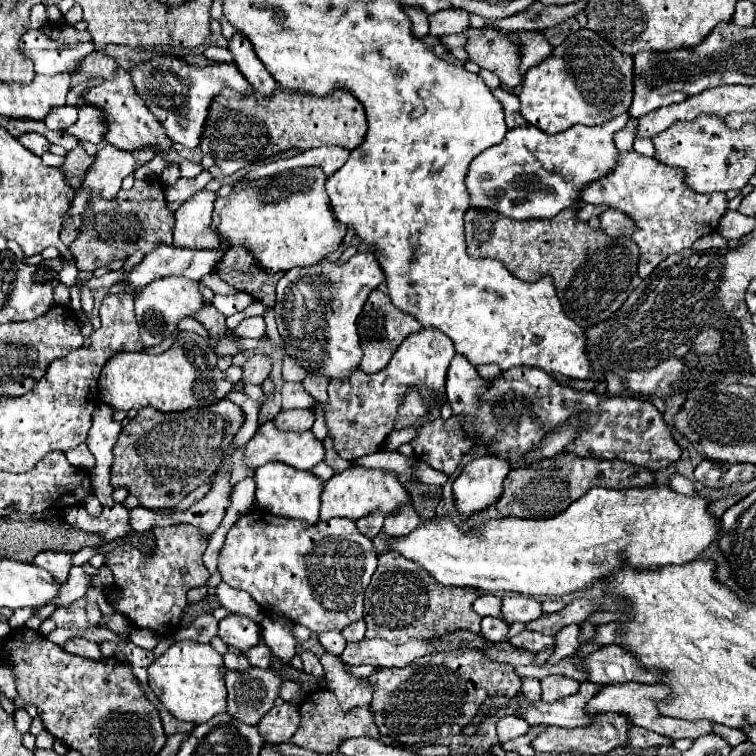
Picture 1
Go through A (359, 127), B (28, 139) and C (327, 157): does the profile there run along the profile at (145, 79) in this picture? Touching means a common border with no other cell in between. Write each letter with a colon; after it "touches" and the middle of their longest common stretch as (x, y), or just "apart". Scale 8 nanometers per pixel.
A: touches (210, 103)
B: apart
C: apart

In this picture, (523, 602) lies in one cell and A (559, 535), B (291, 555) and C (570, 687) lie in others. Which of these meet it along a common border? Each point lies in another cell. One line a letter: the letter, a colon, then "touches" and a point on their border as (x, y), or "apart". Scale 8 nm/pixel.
A: touches (522, 594)
B: apart
C: apart

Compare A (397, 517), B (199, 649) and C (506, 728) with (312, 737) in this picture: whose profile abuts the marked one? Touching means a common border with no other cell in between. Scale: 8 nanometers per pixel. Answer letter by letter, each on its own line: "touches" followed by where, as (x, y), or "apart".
A: apart
B: apart
C: apart

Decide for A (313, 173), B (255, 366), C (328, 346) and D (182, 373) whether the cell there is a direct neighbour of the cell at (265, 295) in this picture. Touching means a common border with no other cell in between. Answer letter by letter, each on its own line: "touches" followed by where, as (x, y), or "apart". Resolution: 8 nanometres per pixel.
A: touches (256, 259)
B: apart
C: touches (275, 289)
D: apart

